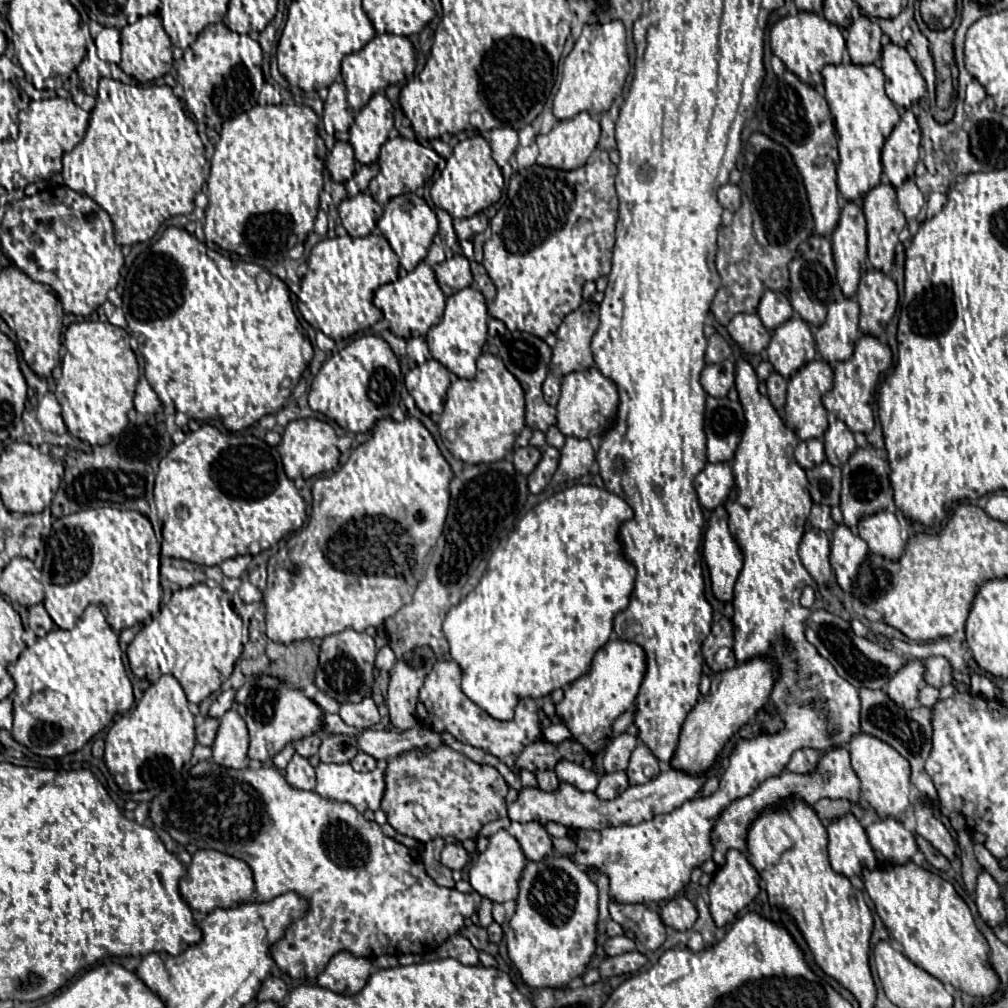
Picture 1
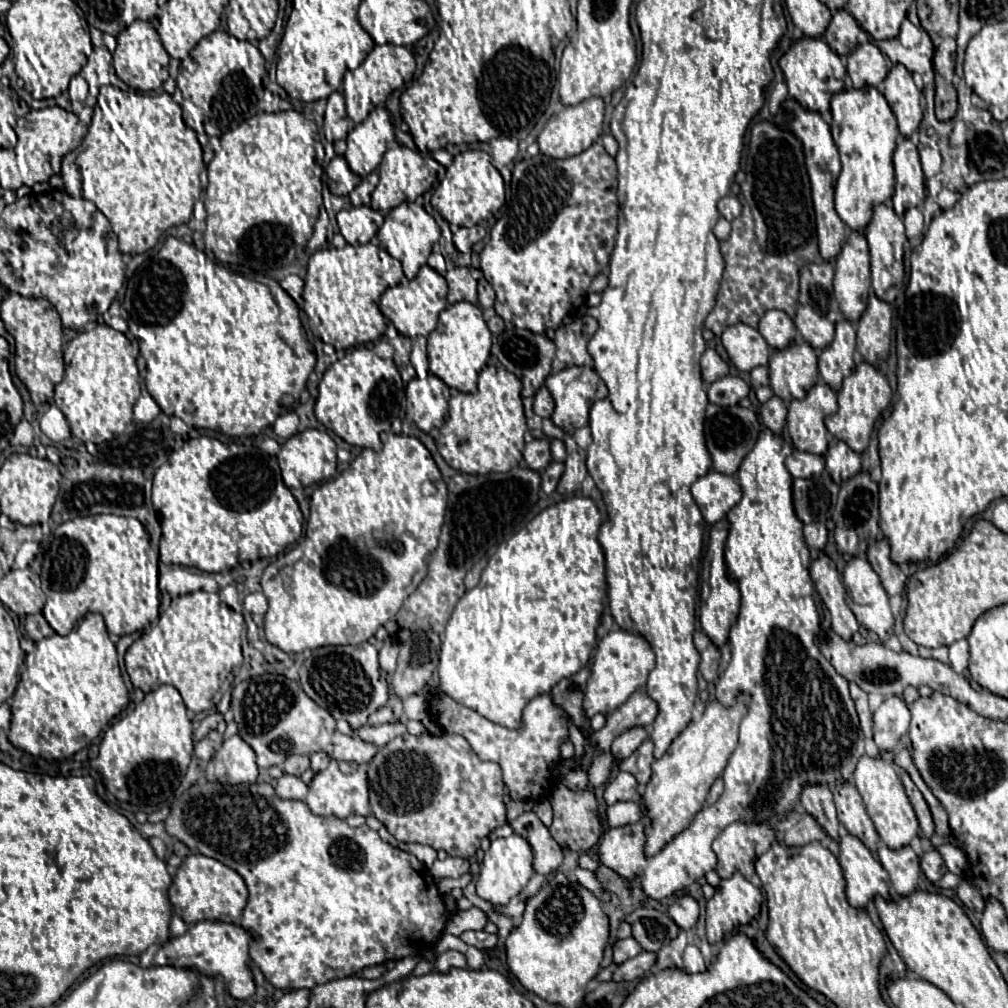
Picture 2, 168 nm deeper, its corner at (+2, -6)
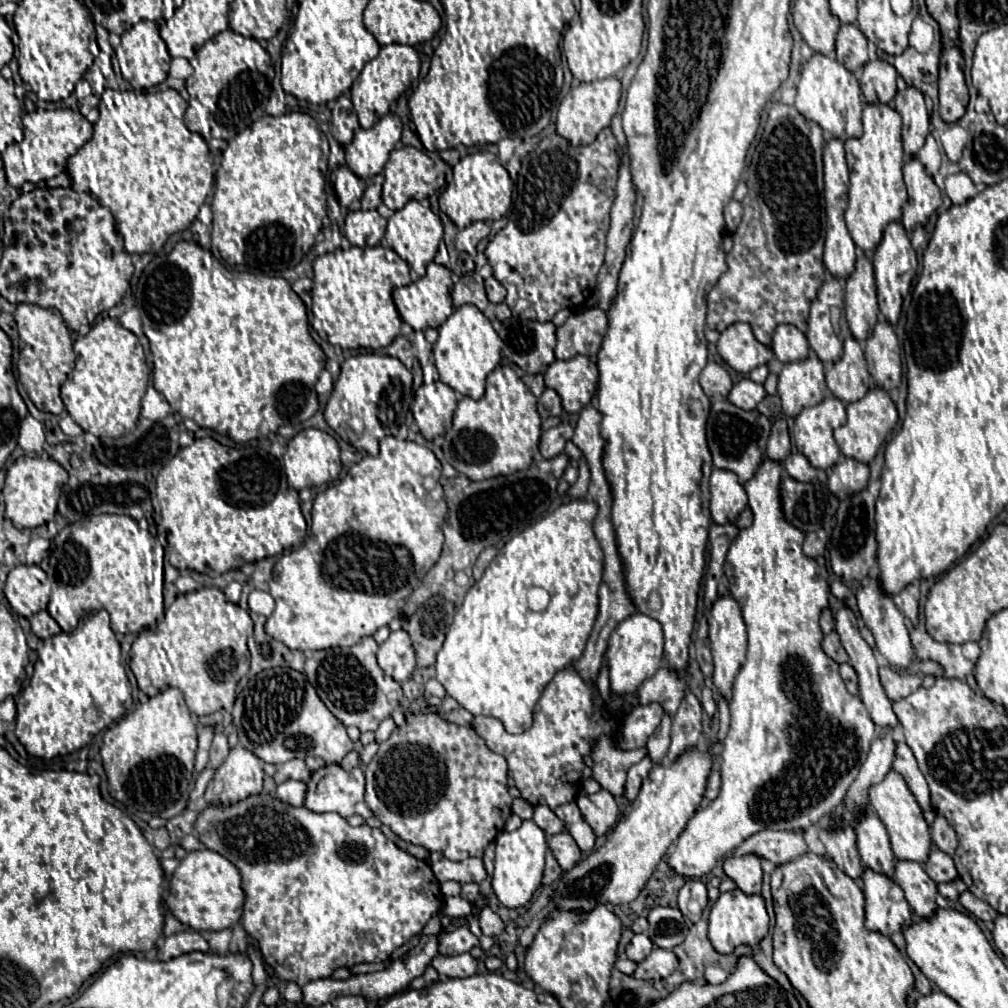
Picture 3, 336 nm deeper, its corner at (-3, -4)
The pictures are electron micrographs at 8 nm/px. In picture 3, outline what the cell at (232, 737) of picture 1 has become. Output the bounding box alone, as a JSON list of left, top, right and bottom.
[205,746,263,804]

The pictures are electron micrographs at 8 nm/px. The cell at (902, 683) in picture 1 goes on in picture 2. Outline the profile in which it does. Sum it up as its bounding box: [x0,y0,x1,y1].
[874,696,910,754]

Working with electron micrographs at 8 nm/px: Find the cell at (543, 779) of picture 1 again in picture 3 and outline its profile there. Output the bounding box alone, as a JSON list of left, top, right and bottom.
[577,790,619,836]

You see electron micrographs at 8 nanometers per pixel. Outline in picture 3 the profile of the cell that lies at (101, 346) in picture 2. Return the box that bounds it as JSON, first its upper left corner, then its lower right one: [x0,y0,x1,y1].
[61,316,149,438]

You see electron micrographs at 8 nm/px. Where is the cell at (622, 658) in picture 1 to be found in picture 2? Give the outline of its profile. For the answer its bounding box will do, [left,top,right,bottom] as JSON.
[582,630,654,720]

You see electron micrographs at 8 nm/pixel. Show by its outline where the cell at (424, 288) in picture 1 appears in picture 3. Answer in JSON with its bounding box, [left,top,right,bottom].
[393,262,453,330]

